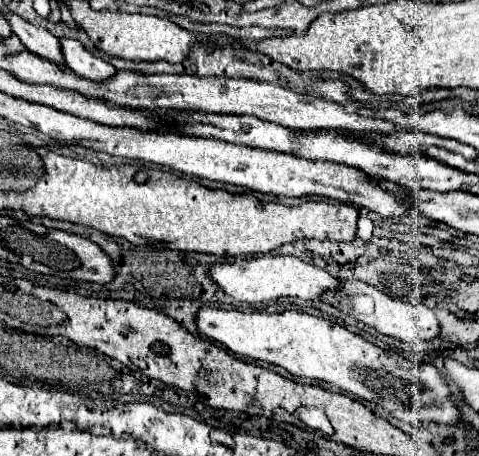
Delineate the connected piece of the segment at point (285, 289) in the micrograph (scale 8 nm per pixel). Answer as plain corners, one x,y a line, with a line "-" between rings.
258,255
258,257
238,257
234,263
214,265
208,271
208,277
220,285
236,301
246,303
266,303
278,297
300,297
306,301
318,301
326,291
338,293
340,281
328,271
314,267
306,261
300,261
292,255

